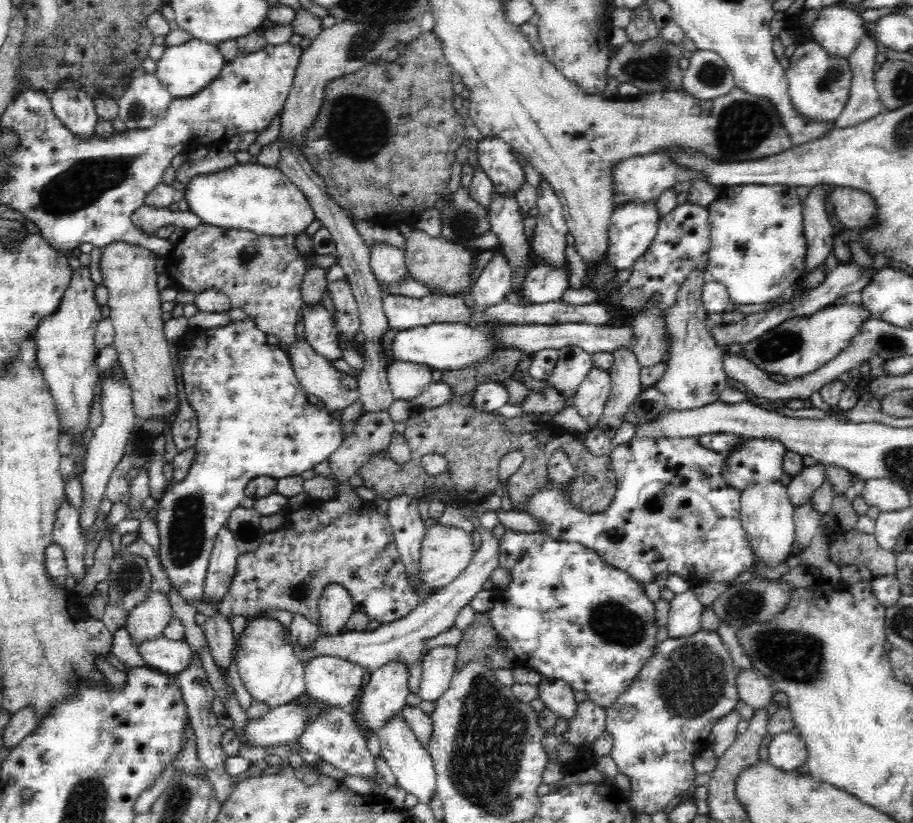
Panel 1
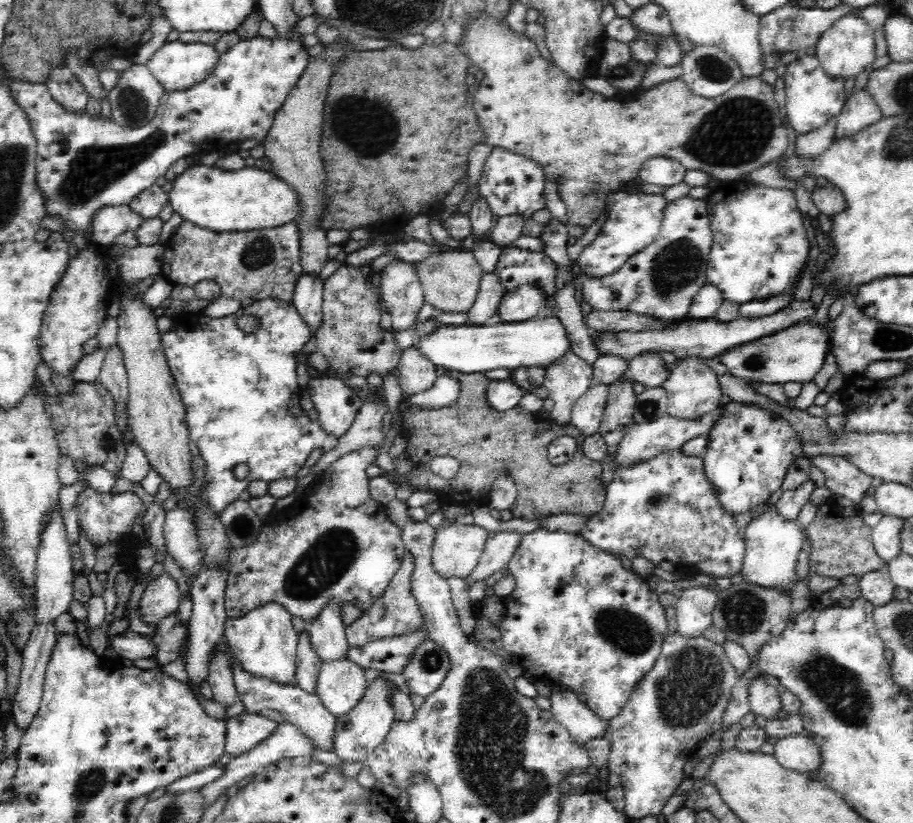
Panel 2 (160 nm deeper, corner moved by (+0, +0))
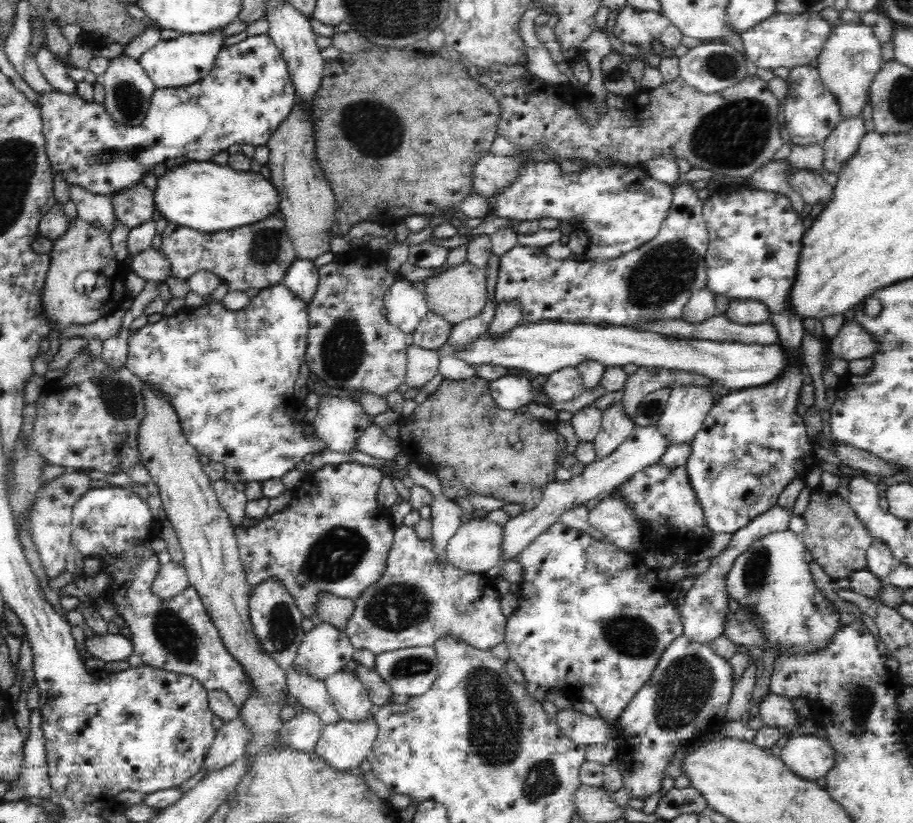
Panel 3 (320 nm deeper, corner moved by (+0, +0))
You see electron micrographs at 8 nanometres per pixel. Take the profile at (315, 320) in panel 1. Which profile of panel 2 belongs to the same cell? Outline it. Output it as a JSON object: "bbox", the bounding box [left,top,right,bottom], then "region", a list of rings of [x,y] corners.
{"bbox":[292,272,323,333],"region":[[[302,272],[298,276],[298,281],[294,284],[292,303],[313,333],[320,326],[322,294],[323,280],[320,279],[318,274]]]}

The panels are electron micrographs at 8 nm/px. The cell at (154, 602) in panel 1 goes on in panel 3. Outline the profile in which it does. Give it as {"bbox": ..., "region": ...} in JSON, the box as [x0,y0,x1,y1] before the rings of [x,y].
{"bbox":[152,561,188,598],"region":[[[170,561],[161,565],[152,585],[152,592],[161,598],[172,598],[188,587],[186,569],[182,562]]]}

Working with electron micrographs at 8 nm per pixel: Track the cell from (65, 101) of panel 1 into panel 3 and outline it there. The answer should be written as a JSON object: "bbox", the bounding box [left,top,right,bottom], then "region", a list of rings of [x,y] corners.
{"bbox":[35,44,76,94],"region":[[[46,44],[37,51],[35,59],[43,76],[56,91],[64,94],[76,92],[76,85],[66,72],[66,64],[48,50]]]}

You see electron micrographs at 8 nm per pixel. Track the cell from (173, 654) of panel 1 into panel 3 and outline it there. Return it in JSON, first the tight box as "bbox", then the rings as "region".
{"bbox":[84,633,133,663],"region":[[[118,633],[86,636],[84,646],[90,658],[96,658],[104,663],[126,661],[133,654],[131,641]]]}

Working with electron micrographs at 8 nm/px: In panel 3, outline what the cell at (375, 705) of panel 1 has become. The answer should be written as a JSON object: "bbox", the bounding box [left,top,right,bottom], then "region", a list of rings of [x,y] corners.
{"bbox":[313,712,377,772],"region":[[[373,712],[365,721],[340,721],[324,725],[313,754],[340,772],[350,772],[367,759],[377,737]]]}

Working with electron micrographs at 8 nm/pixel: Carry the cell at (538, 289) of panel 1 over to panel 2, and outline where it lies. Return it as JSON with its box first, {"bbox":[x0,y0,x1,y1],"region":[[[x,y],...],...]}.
{"bbox":[498,284,544,322],"region":[[[523,284],[518,288],[504,293],[501,296],[498,312],[498,322],[522,322],[537,316],[540,308],[544,307],[544,297],[540,287]]]}

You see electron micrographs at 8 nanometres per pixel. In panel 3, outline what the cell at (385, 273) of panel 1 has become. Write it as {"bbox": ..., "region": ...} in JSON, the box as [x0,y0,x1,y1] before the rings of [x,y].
{"bbox":[385,278,429,334],"region":[[[398,278],[385,294],[385,317],[404,334],[412,334],[429,311],[427,300],[406,278]]]}

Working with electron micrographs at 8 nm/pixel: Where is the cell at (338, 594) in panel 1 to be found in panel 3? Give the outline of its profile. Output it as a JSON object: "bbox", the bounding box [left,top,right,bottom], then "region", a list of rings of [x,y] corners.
{"bbox":[292,622,354,683],"region":[[[318,622],[312,630],[305,632],[296,650],[292,670],[306,673],[324,683],[331,674],[354,660],[354,650],[341,630],[330,623]]]}

